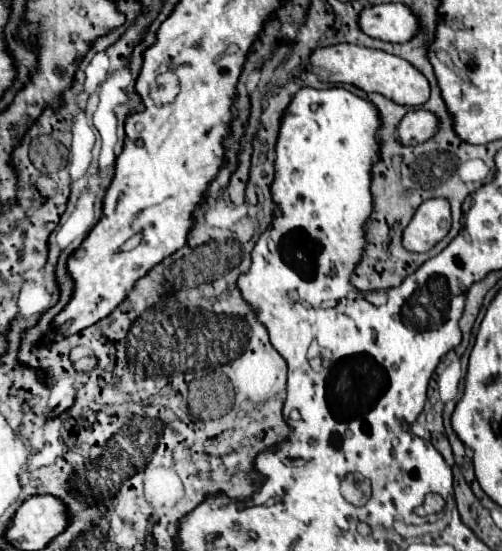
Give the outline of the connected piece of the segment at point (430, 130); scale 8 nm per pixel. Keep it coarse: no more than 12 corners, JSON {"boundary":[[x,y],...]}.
{"boundary":[[411,110],[397,126],[403,146],[435,136],[435,114]]}

